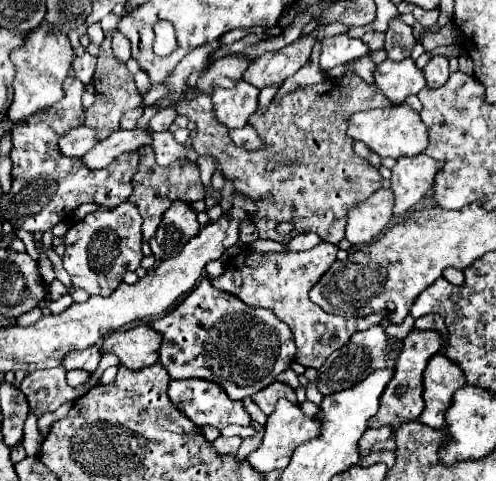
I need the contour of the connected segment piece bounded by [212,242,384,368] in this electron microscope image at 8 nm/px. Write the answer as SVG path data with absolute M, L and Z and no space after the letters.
M320 242L316 248L306 252L240 252L234 260L226 264L226 272L212 280L212 284L228 294L238 296L248 306L260 306L270 308L282 322L286 322L294 334L296 342L296 362L302 366L320 368L324 360L338 348L342 348L348 338L366 328L372 328L376 324L384 324L384 316L370 314L366 320L354 320L354 318L342 318L342 316L328 316L320 306L312 304L308 298L310 288L320 280L320 276L336 262L338 246L330 242Z

